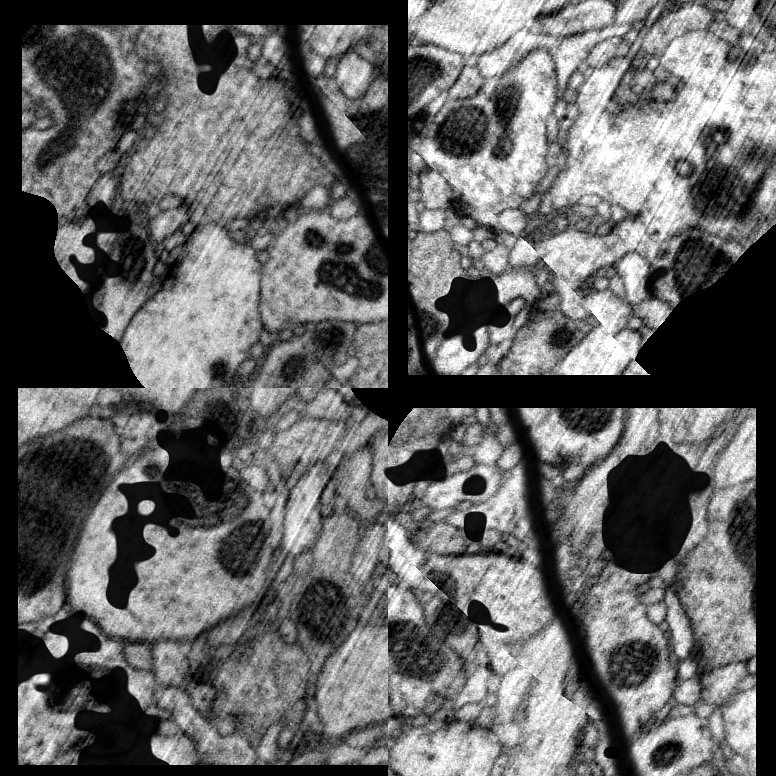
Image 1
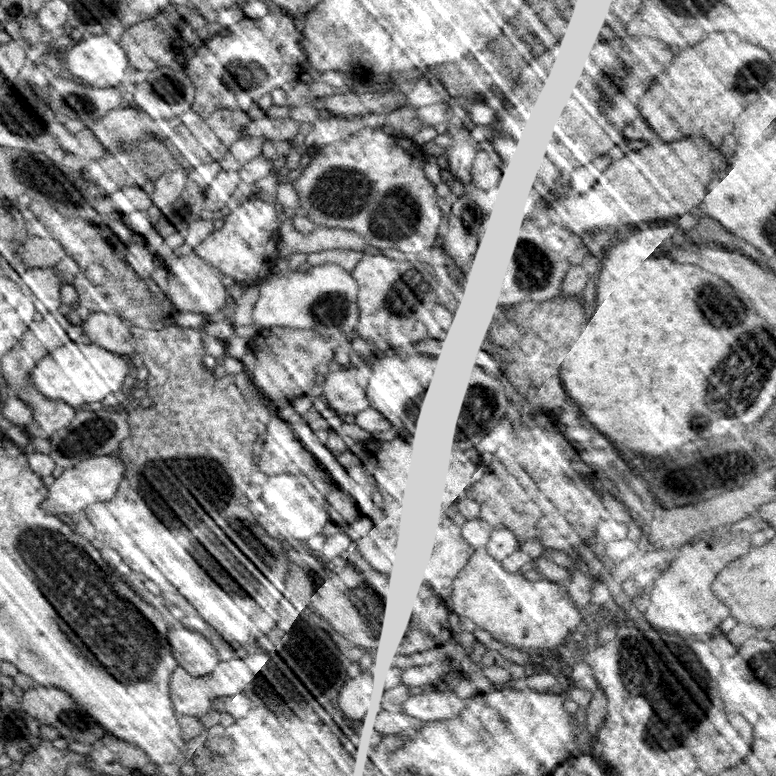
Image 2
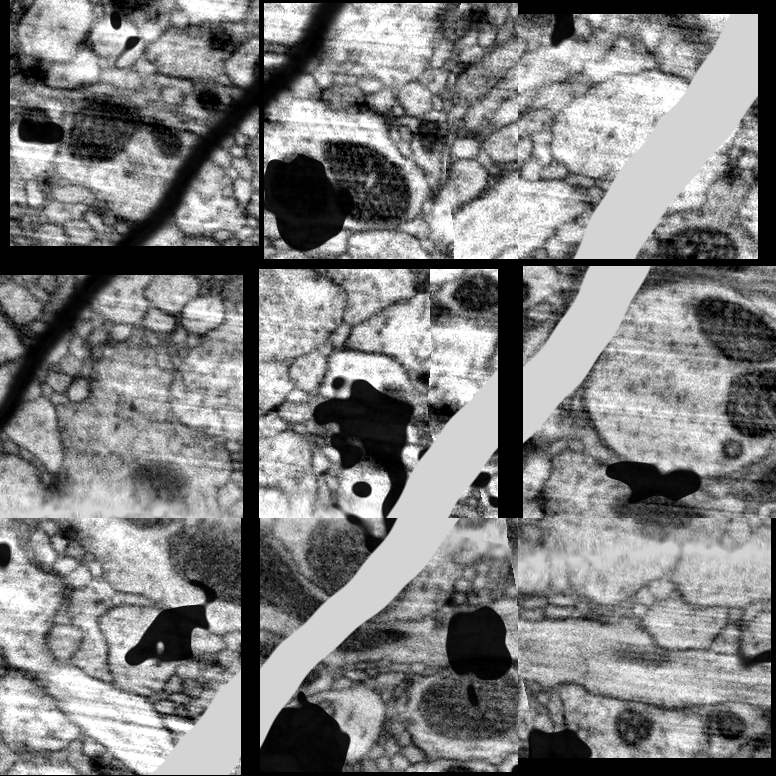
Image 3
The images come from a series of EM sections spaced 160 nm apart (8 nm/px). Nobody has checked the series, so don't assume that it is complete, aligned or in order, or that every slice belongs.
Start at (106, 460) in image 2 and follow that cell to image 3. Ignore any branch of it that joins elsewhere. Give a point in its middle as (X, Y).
(2, 484)

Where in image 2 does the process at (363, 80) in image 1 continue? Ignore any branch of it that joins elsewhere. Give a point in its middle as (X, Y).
(343, 392)

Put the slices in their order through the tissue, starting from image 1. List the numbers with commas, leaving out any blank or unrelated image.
1, 3, 2

